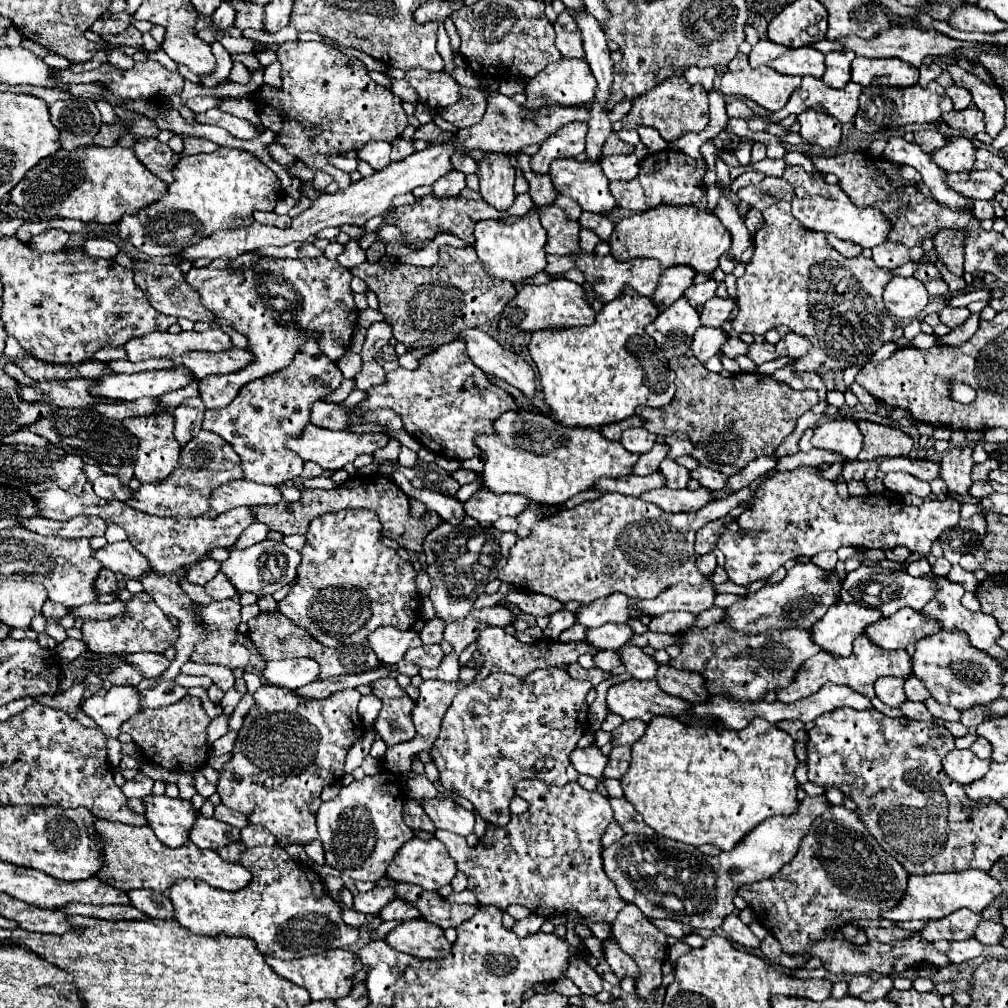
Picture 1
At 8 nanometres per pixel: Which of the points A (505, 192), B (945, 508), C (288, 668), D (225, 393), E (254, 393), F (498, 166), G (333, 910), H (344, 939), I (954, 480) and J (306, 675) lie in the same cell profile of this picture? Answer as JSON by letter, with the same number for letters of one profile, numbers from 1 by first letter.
{"A":1,"B":2,"C":3,"D":4,"E":5,"F":1,"G":6,"H":6,"I":7,"J":3}

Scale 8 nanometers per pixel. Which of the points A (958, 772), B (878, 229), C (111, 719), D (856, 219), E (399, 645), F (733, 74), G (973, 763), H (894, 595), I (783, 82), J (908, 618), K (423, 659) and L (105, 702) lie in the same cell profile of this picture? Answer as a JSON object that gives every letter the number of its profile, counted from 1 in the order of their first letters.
{"A":1,"B":2,"C":3,"D":2,"E":4,"F":5,"G":1,"H":6,"I":5,"J":7,"K":8,"L":3}

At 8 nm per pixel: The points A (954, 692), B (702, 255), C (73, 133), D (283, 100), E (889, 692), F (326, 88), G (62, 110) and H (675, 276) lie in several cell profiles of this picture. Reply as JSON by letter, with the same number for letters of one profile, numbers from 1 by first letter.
{"A":1,"B":2,"C":3,"D":4,"E":5,"F":4,"G":3,"H":6}

